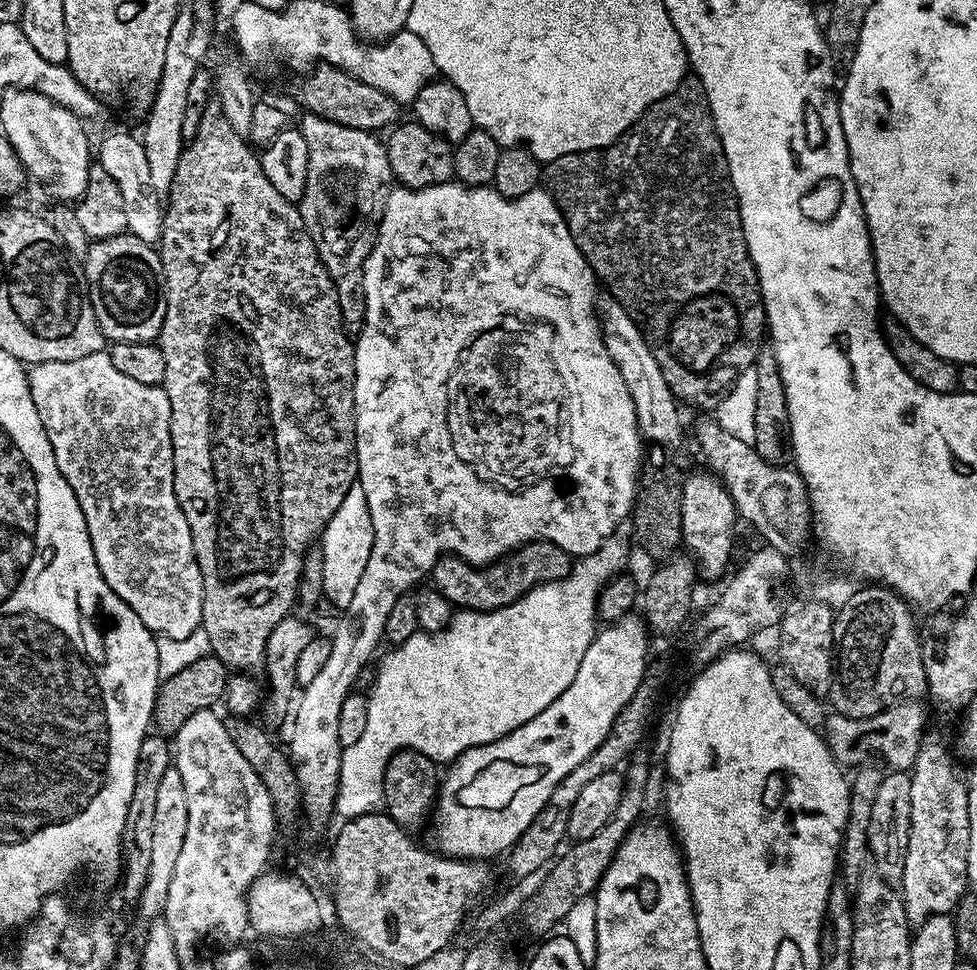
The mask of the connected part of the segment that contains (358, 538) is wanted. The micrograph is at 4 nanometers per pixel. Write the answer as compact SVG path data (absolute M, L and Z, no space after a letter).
M359 482L348 489L346 498L342 498L342 506L334 510L334 518L330 518L330 522L323 530L323 540L320 591L323 599L328 599L336 610L342 610L350 606L350 601L354 598L354 589L362 579L362 570L366 570L366 562L370 562L370 550L374 546L374 526L370 522L370 506L366 506L366 494Z

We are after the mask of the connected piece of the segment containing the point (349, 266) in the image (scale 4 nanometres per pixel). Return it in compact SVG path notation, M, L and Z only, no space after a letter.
M308 114L303 118L298 127L306 138L310 160L306 190L298 202L300 216L334 282L334 290L338 290L344 326L356 330L363 325L366 314L364 263L376 241L376 225L394 180L390 161L385 141L379 135L330 122L325 116Z

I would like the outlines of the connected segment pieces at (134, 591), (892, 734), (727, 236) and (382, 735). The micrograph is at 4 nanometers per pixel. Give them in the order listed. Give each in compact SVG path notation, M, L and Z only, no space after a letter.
M108 352L86 354L86 358L74 358L74 362L42 362L31 365L27 369L30 398L34 398L34 406L38 410L38 418L42 418L42 426L50 438L50 446L56 455L58 470L62 470L62 478L70 482L70 490L78 498L78 506L82 506L82 514L86 518L86 530L90 534L90 542L94 546L94 558L98 570L102 570L102 578L142 618L142 622L157 637L170 639L186 639L200 627L202 618L202 574L198 570L198 562L194 558L194 546L190 538L190 526L186 522L186 514L182 514L182 506L178 506L178 498L174 494L174 462L172 461L172 439L170 438L170 398L159 384L145 386L126 374L114 370L114 362L110 362Z
M904 698L901 704L893 703L870 718L857 720L839 714L825 715L822 725L824 741L841 766L860 766L873 758L879 758L889 769L911 770L920 753L920 745L926 739L924 727L928 724L928 712L920 703L916 698Z
M695 78L685 79L684 83L678 85L669 96L664 96L651 104L647 113L636 121L631 131L621 136L616 143L607 144L604 148L591 148L585 152L562 154L547 161L542 168L542 184L560 207L574 242L580 247L580 253L586 257L588 264L596 273L599 283L603 287L604 284L608 287L607 295L624 307L626 314L644 335L646 346L650 346L658 366L662 366L662 378L666 378L670 390L685 405L688 403L696 408L715 409L718 397L731 388L732 383L742 374L742 370L755 365L756 356L766 340L766 321L760 279L750 258L750 250L746 246L740 207L728 173L726 154L700 81Z
M614 534L597 552L589 556L579 557L573 563L571 570L561 580L540 584L529 590L525 596L519 596L513 604L495 608L492 612L453 611L452 620L447 628L440 632L417 631L412 637L406 639L406 642L402 642L401 645L388 650L390 652L385 654L380 669L374 672L374 683L371 685L370 695L368 696L366 730L363 732L362 738L358 738L358 742L354 742L354 746L343 749L340 753L340 781L336 791L335 811L339 815L341 812L341 817L344 818L365 816L367 812L377 811L384 802L384 771L388 765L388 760L401 748L413 748L415 752L426 754L426 758L430 758L434 762L441 762L440 760L451 762L457 756L461 756L468 747L473 748L479 744L489 744L491 740L510 734L518 726L530 722L530 718L542 714L542 710L546 710L550 706L550 702L554 702L554 698L558 698L558 694L562 694L562 690L566 690L566 686L570 686L570 682L574 682L574 674L578 674L578 666L582 666L582 654L586 654L590 642L598 631L598 617L596 614L598 594L613 576L619 576L625 571L624 563L627 560L628 544L624 540L619 540L619 535Z

